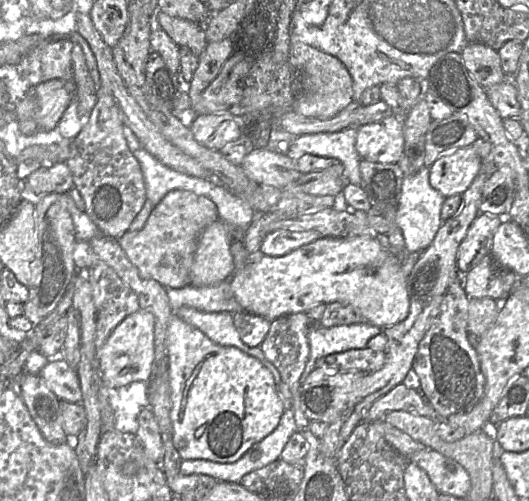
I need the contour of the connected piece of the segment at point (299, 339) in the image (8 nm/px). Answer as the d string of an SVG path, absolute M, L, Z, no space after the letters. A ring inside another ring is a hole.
M306 312L278 317L271 321L269 332L260 345L265 357L276 367L281 379L288 385L291 391L295 422L298 432L302 434L303 430L308 429L311 422L302 410L299 390L300 377L310 355L309 332L313 325L314 322Z

